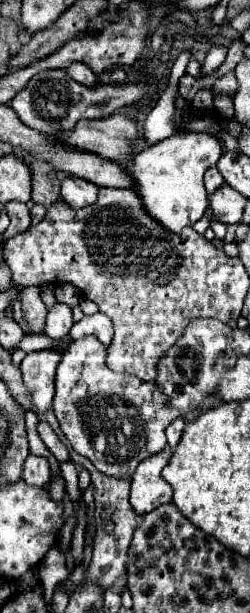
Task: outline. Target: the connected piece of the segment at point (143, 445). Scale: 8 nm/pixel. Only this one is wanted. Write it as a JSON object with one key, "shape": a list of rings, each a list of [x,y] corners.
{"shape":[[[93,336],[71,342],[57,366],[53,412],[77,454],[89,458],[107,476],[131,478],[143,458],[165,450],[165,428],[179,414],[155,380],[145,382],[129,374],[117,374],[107,368],[105,358],[107,348]]]}

